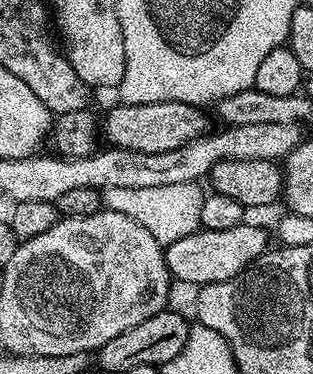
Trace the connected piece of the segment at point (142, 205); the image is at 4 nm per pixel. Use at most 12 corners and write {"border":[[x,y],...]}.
{"border":[[194,182],[110,188],[102,202],[167,247],[201,229]]}

